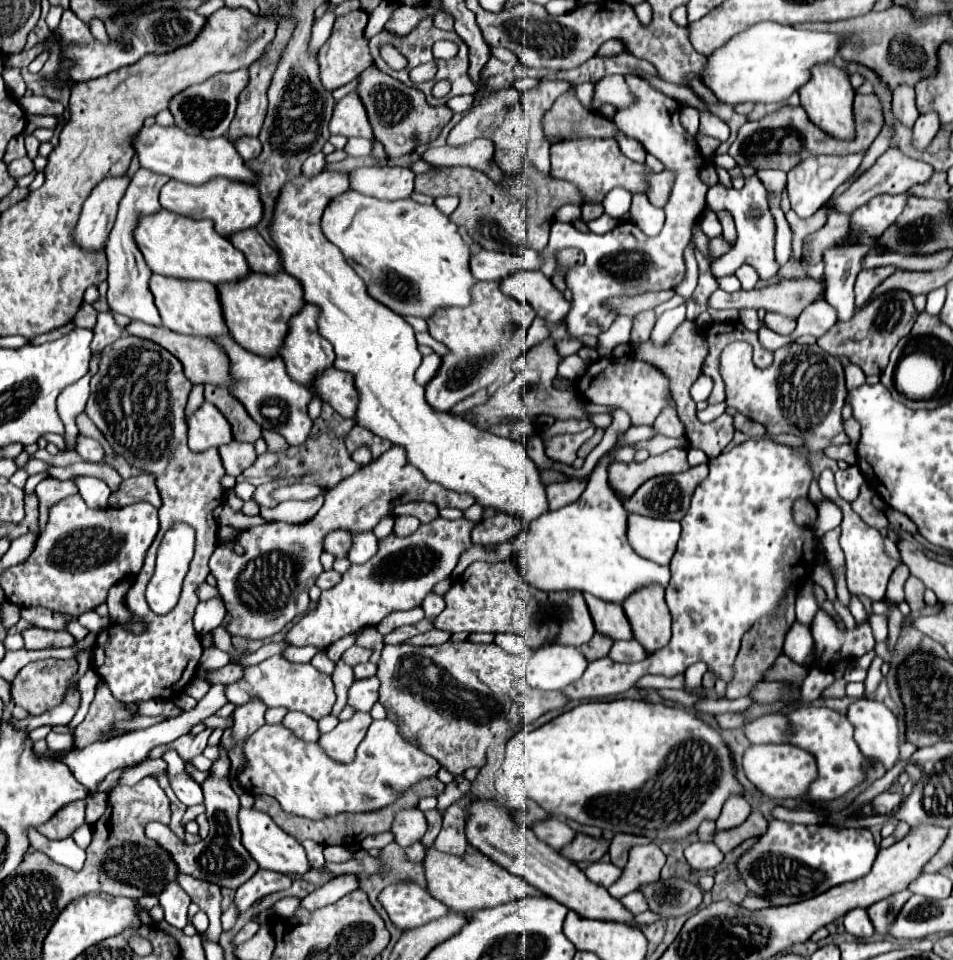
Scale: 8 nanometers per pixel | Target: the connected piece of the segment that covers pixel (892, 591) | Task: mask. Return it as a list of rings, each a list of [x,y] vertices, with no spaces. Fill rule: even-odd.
[[[900,564],[896,568],[896,572],[890,576],[890,582],[888,582],[888,590],[886,590],[886,598],[900,604],[904,600],[904,582],[908,580],[910,572],[904,564]]]

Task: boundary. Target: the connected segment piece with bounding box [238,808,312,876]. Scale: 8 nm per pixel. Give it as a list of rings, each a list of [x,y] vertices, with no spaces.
[[[240,808],[238,820],[242,828],[242,844],[250,852],[250,856],[260,864],[260,868],[268,868],[280,874],[298,874],[298,876],[304,876],[308,870],[312,870],[304,846],[296,838],[280,830],[280,826],[276,826],[276,822],[268,814]]]

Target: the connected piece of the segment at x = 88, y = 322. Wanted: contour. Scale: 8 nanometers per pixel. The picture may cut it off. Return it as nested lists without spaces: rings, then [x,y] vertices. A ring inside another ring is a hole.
[[[82,304],[80,306],[80,310],[78,310],[78,316],[74,318],[74,322],[72,324],[76,324],[78,328],[88,328],[88,330],[92,330],[94,328],[94,324],[96,324],[96,310],[90,306],[90,304]]]

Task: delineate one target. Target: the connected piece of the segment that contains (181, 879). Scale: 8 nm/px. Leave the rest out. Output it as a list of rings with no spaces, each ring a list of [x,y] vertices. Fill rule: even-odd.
[[[178,874],[176,882],[182,886],[182,890],[190,896],[190,900],[194,904],[200,906],[200,910],[204,910],[210,918],[210,928],[208,928],[208,938],[218,942],[222,926],[220,926],[220,902],[222,902],[222,894],[220,888],[216,884],[204,882],[204,880],[196,880],[188,874]]]

